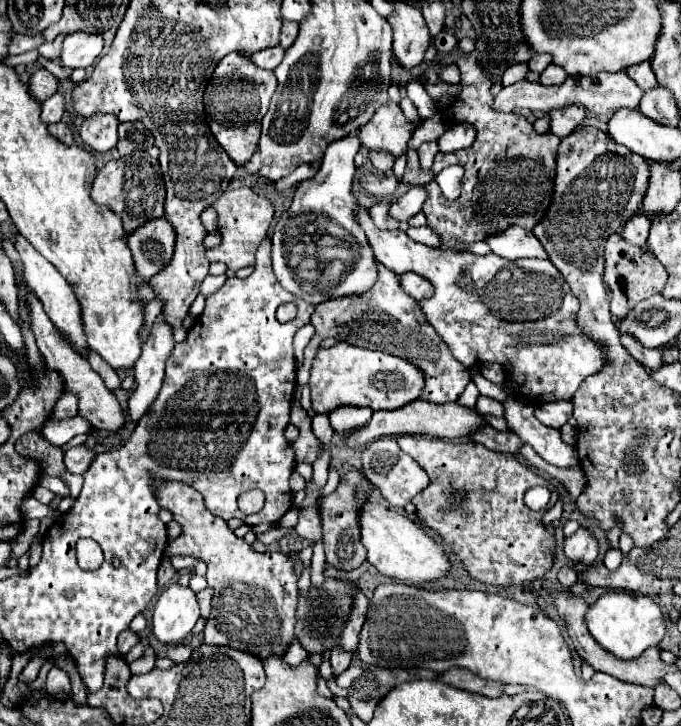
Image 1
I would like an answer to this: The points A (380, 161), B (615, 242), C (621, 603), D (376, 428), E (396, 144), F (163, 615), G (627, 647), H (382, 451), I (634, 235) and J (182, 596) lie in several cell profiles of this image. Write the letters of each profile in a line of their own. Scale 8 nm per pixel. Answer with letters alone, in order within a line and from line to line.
A
B
C G
D
E
F J
H
I

